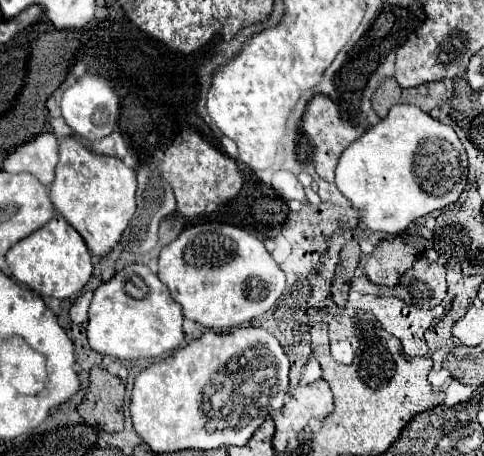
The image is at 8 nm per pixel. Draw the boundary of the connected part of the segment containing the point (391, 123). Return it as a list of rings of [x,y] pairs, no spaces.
[[[395,105],[383,121],[367,129],[343,151],[335,169],[335,185],[353,203],[369,229],[397,235],[419,217],[457,203],[467,185],[467,171],[465,147],[451,125],[433,119],[415,105]]]

